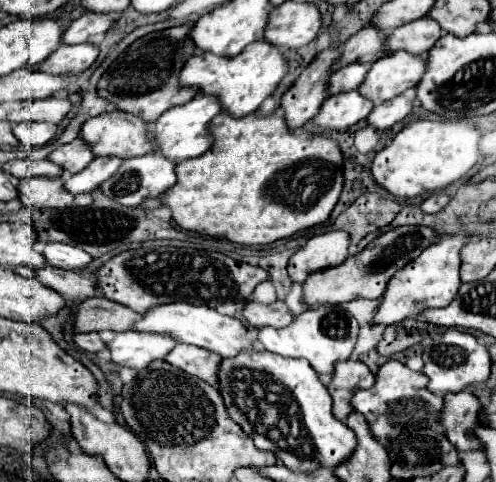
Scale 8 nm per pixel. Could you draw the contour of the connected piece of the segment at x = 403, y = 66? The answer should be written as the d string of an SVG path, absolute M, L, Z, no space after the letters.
M407 50L391 52L371 64L359 92L373 102L391 100L401 92L415 88L423 78L425 68L427 58L421 54L407 54Z

